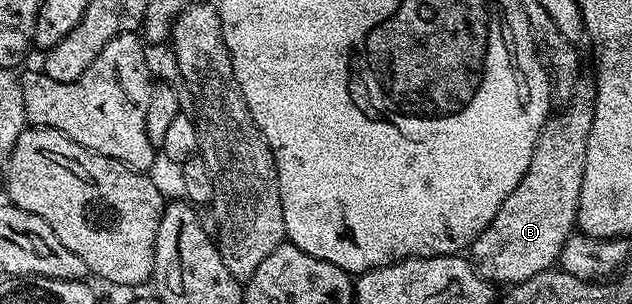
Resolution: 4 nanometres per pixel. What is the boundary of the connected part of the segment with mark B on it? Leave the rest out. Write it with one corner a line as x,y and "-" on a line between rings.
585,78
579,79
570,99
565,101
566,109
547,116
522,181
504,198
496,218
470,245
468,252
475,273
491,285
513,286
559,263
561,250
576,228
595,91
591,81
589,84

